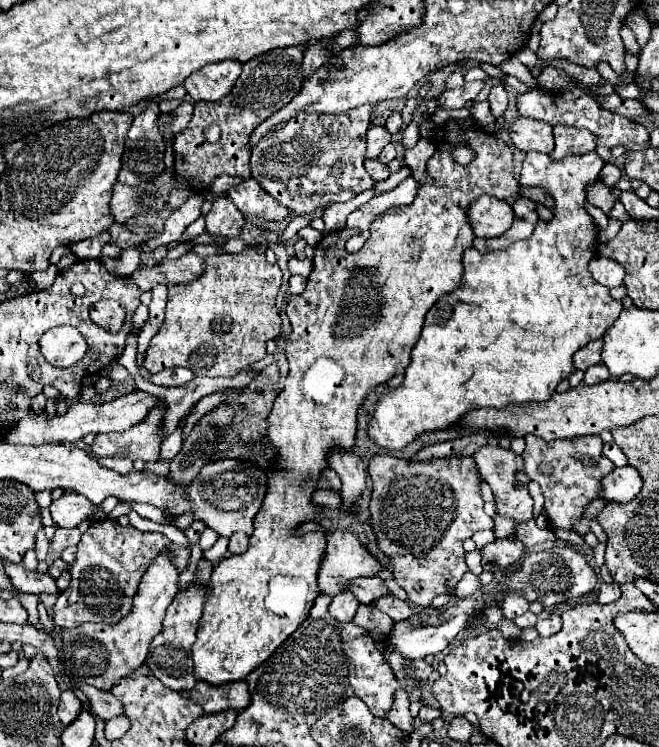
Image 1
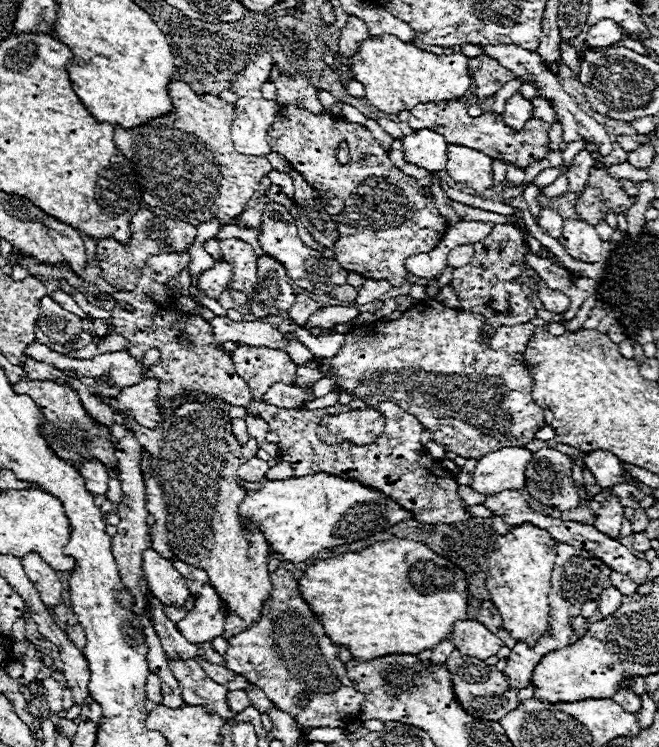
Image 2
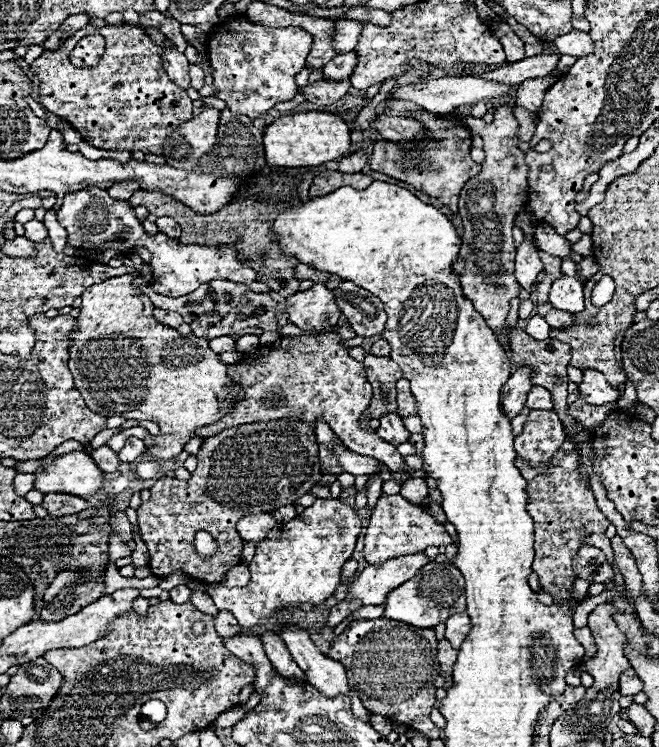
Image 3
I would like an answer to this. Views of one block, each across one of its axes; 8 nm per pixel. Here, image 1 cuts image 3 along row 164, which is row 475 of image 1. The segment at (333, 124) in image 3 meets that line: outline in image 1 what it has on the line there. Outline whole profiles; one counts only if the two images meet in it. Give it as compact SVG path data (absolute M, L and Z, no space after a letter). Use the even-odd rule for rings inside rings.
M450 122L448 124L448 132L444 136L442 142L436 144L436 152L434 156L428 160L428 176L434 178L432 184L420 184L418 188L418 196L416 200L410 204L410 206L400 206L400 208L392 208L380 216L374 218L374 222L370 224L370 236L368 240L364 242L364 246L356 252L356 254L348 254L346 250L346 240L354 234L358 234L356 230L352 228L342 228L342 230L336 230L336 232L330 232L330 234L324 234L322 240L314 246L314 266L312 266L312 272L308 276L308 284L306 284L306 290L298 296L292 296L288 306L286 306L286 314L290 318L290 324L292 324L292 332L286 340L286 358L290 362L290 372L284 380L284 388L282 392L278 394L278 398L274 400L274 408L270 412L270 418L268 418L268 438L270 442L278 448L280 456L278 456L278 464L276 464L276 470L274 474L270 474L270 480L268 480L268 492L266 492L266 498L264 498L264 504L260 508L260 512L256 514L254 518L254 534L250 536L250 546L244 554L240 556L230 556L222 562L218 562L214 566L214 572L212 572L212 578L208 582L208 598L204 602L204 610L202 610L202 616L198 620L198 632L196 632L196 642L192 644L192 660L194 660L194 678L196 680L202 680L202 682L208 682L210 686L222 686L222 684L228 684L228 682L238 682L238 680L246 680L246 676L256 668L260 666L262 662L266 662L272 652L286 640L290 638L290 634L294 634L298 630L298 626L304 622L304 618L308 618L310 614L310 608L314 606L314 600L316 596L320 594L318 592L318 586L316 586L316 574L318 574L318 568L320 568L320 560L324 556L324 548L326 548L326 538L324 534L320 532L314 532L314 534L304 534L304 536L294 536L294 528L300 526L300 522L308 522L308 520L314 520L316 518L316 506L310 502L312 494L314 494L314 488L316 488L316 480L320 476L320 472L328 466L326 462L326 456L330 452L330 448L334 446L340 446L344 450L352 450L352 444L354 444L354 438L356 438L356 414L358 414L358 408L360 404L364 402L366 394L380 386L380 384L386 384L394 374L404 374L408 362L410 362L410 352L412 352L412 346L416 344L416 338L420 338L420 330L422 330L422 324L424 324L424 316L426 312L432 308L432 304L456 290L456 286L460 286L460 280L462 280L462 252L466 248L472 246L474 242L474 232L472 228L468 226L468 216L466 216L466 210L468 206L480 198L482 194L488 194L488 196L494 196L494 198L500 198L500 200L508 200L510 196L514 194L520 194L535 203L544 204L546 208L554 210L554 202L552 202L552 196L546 192L543 188L539 187L523 187L518 184L518 180L514 178L512 174L512 150L510 146L506 146L504 140L496 138L494 134L486 134L482 132L480 128L470 128L468 132L460 132L458 124L456 122ZM456 146L468 146L472 150L476 150L476 158L470 166L460 166L452 160L452 154L450 150L456 148Z

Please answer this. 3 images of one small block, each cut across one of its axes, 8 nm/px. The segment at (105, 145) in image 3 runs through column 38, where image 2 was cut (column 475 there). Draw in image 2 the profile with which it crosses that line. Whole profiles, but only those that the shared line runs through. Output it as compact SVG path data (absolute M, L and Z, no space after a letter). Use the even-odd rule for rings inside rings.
M476 56L470 58L470 78L474 80L474 100L486 100L494 96L506 82L514 80L516 76L500 66L498 60L488 56Z

